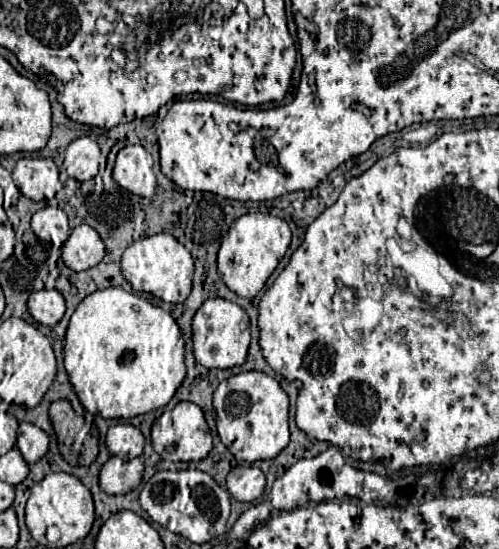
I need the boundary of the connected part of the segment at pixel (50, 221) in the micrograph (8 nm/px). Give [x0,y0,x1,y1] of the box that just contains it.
[31,207,69,245]

